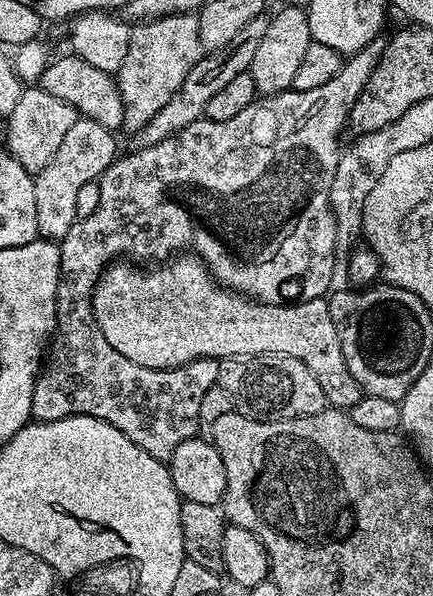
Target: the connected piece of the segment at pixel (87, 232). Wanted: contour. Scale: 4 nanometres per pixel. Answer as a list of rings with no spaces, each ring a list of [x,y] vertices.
[[[385,38],[373,39],[363,51],[358,51],[343,62],[342,68],[338,70],[336,77],[332,77],[332,81],[324,81],[324,85],[319,85],[316,89],[304,89],[303,91],[291,89],[282,91],[278,95],[259,97],[254,100],[252,105],[248,105],[248,109],[236,113],[236,117],[230,118],[229,121],[212,121],[203,117],[197,119],[192,125],[188,125],[188,129],[180,129],[180,133],[176,133],[172,137],[164,137],[164,141],[160,141],[156,145],[131,150],[131,155],[123,154],[115,159],[112,166],[97,180],[98,204],[95,205],[94,212],[91,215],[83,214],[72,225],[72,229],[68,229],[68,233],[60,241],[58,321],[54,328],[52,342],[48,347],[48,354],[44,359],[44,366],[38,372],[38,379],[34,382],[34,392],[32,393],[30,414],[37,422],[51,423],[57,419],[72,417],[73,415],[96,417],[100,421],[120,429],[120,433],[124,433],[124,437],[128,437],[128,441],[132,441],[140,449],[144,449],[144,453],[163,461],[170,460],[176,445],[180,445],[180,441],[188,441],[199,434],[200,401],[203,399],[204,393],[208,393],[208,389],[212,389],[217,384],[219,362],[215,359],[198,359],[196,362],[186,364],[185,367],[169,367],[167,371],[161,371],[160,369],[144,369],[140,365],[128,361],[128,357],[116,353],[116,349],[112,349],[112,345],[108,345],[108,341],[104,341],[104,337],[96,325],[94,310],[92,309],[94,286],[98,284],[98,279],[103,271],[110,266],[112,257],[134,257],[130,255],[142,255],[145,251],[150,251],[154,246],[158,246],[159,253],[167,254],[166,256],[171,253],[193,253],[206,264],[217,283],[221,283],[223,287],[229,287],[231,291],[236,291],[239,295],[247,296],[259,303],[289,305],[301,303],[307,299],[323,298],[331,290],[330,282],[334,279],[334,251],[339,250],[336,241],[336,221],[330,208],[330,186],[332,185],[332,177],[336,173],[340,154],[338,134],[345,129],[346,123],[351,122],[352,105],[356,105],[364,85],[368,85],[385,47]]]

